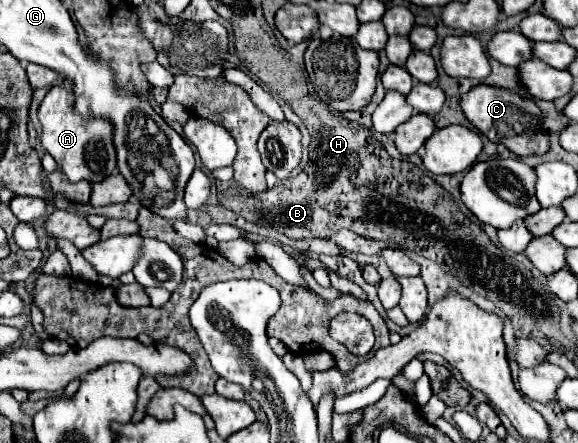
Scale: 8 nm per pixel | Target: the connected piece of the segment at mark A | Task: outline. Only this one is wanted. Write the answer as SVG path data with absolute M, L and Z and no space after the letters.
M70 79L52 85L52 89L46 93L38 109L38 119L42 123L42 147L56 159L58 169L64 171L70 181L76 183L88 179L90 183L96 183L114 173L116 169L114 125L104 117L82 117L74 111L74 83Z

